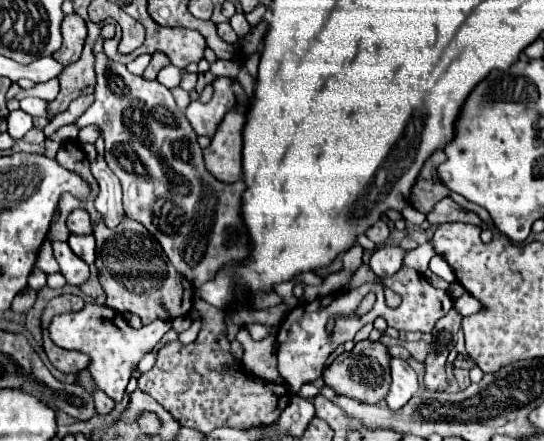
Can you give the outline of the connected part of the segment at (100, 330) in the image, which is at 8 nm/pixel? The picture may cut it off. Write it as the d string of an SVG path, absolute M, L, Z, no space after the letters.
M86 303L86 307L78 313L64 313L55 316L50 324L49 334L52 341L62 347L62 349L72 349L72 351L80 351L90 355L92 363L90 363L90 373L96 381L96 385L114 401L122 401L124 397L124 389L130 381L130 373L132 367L146 355L146 351L150 351L166 331L172 329L170 321L164 319L154 319L150 325L144 325L140 329L134 329L128 325L128 321L124 321L124 317L120 313L116 313L110 307L100 307L100 305L92 305Z

